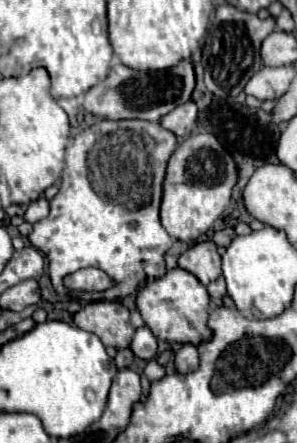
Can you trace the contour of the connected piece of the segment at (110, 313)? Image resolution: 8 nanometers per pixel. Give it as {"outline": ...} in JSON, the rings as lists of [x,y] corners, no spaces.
{"outline":[[[89,302],[73,316],[75,326],[93,332],[105,346],[127,348],[135,328],[129,324],[129,310],[119,302]]]}

